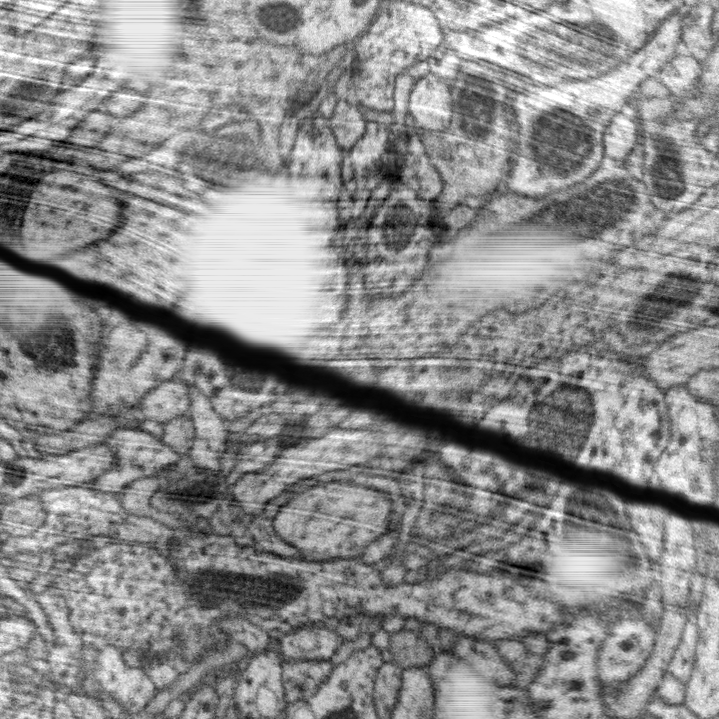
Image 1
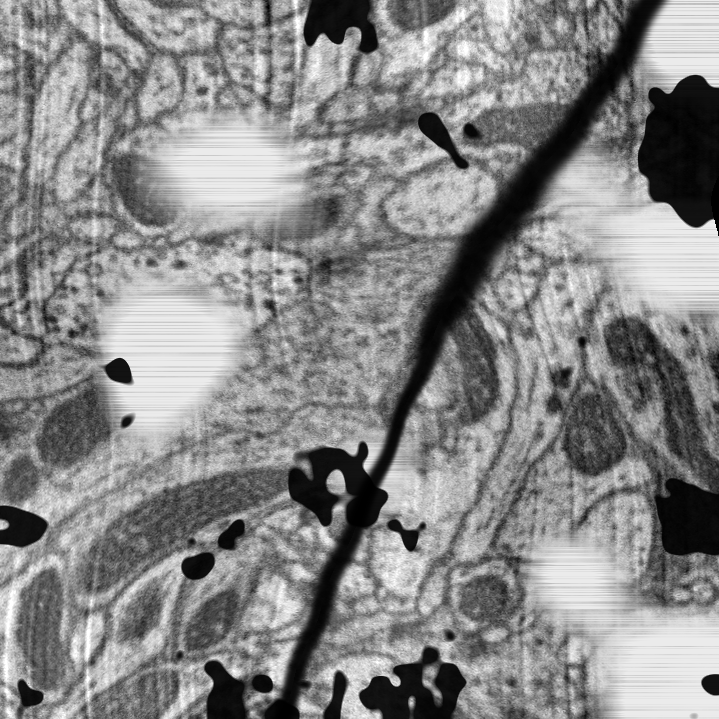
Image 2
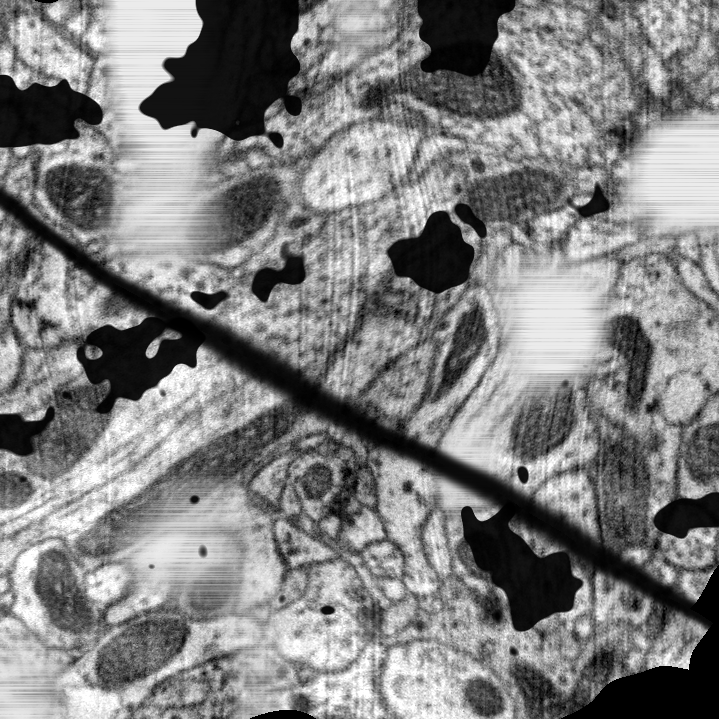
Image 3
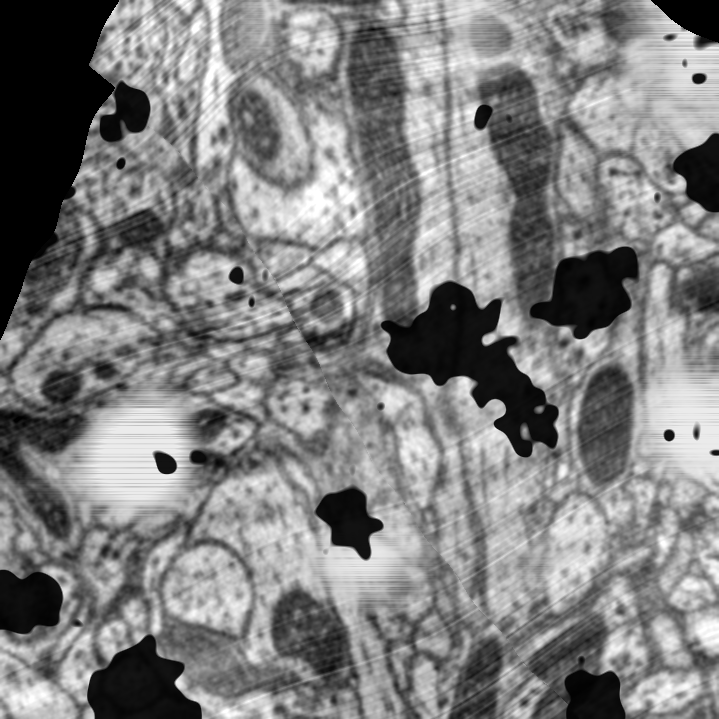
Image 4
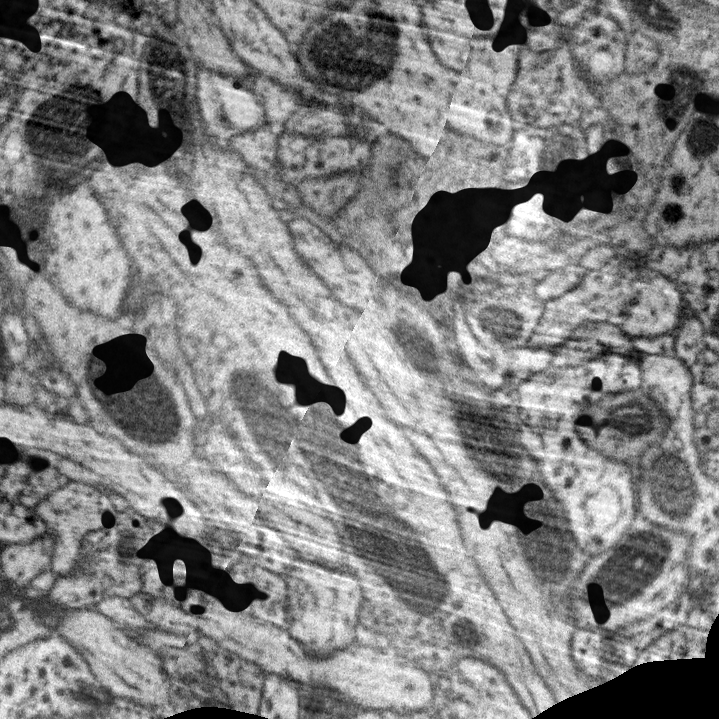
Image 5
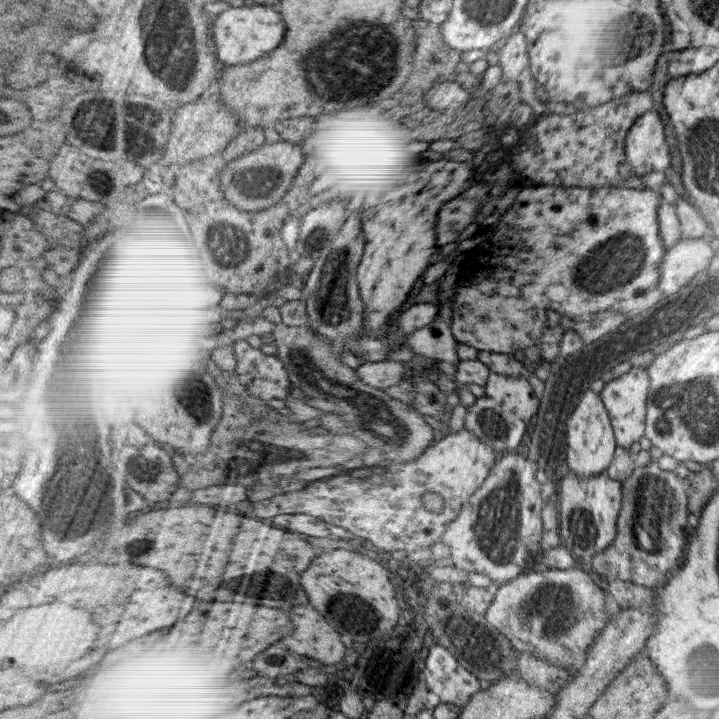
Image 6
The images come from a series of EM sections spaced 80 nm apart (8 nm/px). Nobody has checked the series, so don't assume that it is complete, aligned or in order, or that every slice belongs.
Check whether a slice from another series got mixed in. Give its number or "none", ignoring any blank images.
6

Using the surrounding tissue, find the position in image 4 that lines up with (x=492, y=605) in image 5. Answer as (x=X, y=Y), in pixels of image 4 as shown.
(x=450, y=43)

